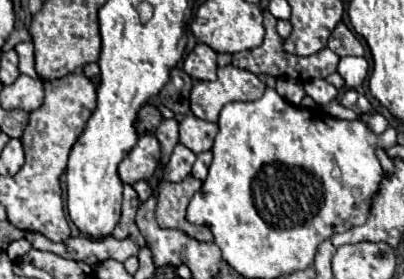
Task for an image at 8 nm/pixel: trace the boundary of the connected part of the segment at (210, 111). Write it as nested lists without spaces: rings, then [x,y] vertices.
[[[233,65],[221,67],[215,81],[197,81],[191,89],[191,111],[205,121],[217,121],[225,103],[255,101],[265,83],[257,75]]]

